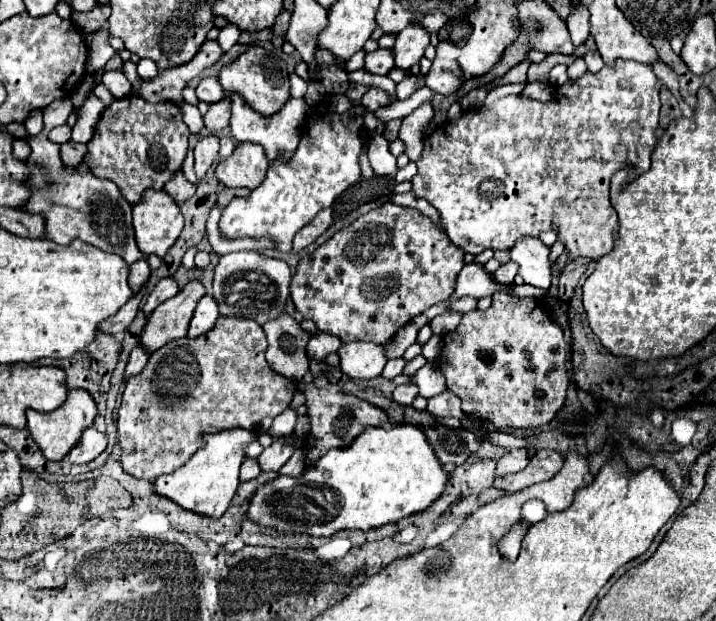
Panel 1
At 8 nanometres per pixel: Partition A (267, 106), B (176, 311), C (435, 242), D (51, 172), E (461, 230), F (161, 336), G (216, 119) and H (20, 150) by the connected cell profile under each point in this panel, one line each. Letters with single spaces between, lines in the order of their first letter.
A
B F
C
D
E
G
H

